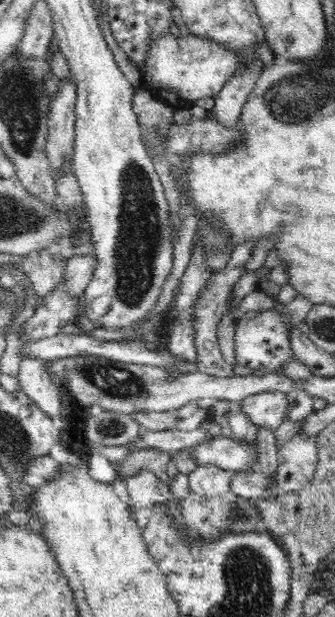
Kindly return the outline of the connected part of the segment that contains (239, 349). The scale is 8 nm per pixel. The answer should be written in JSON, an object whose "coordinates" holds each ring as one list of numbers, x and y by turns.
{"coordinates":[[297,296,291,303,285,304,283,311,249,311,245,313,236,327,234,351,237,362,249,371,266,369,275,373,284,364,294,359,294,352,290,347,290,326,299,328,306,322,307,315,311,312,311,302,307,299]]}

